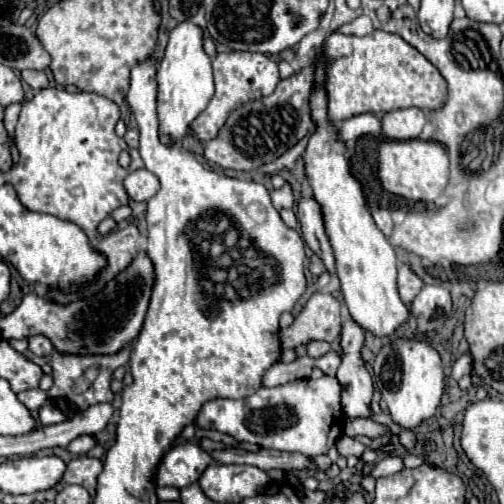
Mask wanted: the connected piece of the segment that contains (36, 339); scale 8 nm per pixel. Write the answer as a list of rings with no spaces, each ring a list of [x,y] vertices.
[[[32,335],[32,337],[28,339],[28,343],[30,343],[28,349],[30,349],[34,355],[38,355],[38,357],[52,355],[54,345],[52,345],[52,341],[48,341],[48,337],[44,337],[44,335]]]

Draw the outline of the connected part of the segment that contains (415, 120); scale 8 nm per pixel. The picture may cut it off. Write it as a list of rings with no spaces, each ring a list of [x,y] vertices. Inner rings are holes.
[[[416,107],[390,111],[382,117],[382,129],[388,139],[416,139],[426,125],[426,113]]]

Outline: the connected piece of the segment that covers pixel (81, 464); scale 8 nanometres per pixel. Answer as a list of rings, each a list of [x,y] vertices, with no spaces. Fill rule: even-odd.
[[[88,455],[72,459],[68,463],[64,479],[56,485],[56,489],[62,489],[64,483],[74,483],[74,485],[82,485],[94,497],[96,495],[96,481],[98,481],[100,471],[102,471],[102,459],[88,457]]]

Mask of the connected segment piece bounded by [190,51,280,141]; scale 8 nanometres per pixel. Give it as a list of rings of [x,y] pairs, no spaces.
[[[228,51],[228,53],[218,53],[214,57],[214,83],[216,83],[216,93],[210,99],[208,107],[196,117],[196,121],[190,125],[196,135],[204,141],[210,141],[216,137],[216,133],[220,131],[220,127],[224,125],[228,113],[236,107],[240,107],[246,101],[264,97],[274,93],[276,83],[280,81],[278,75],[278,65],[276,61],[268,59],[264,53],[250,53],[250,51]]]

